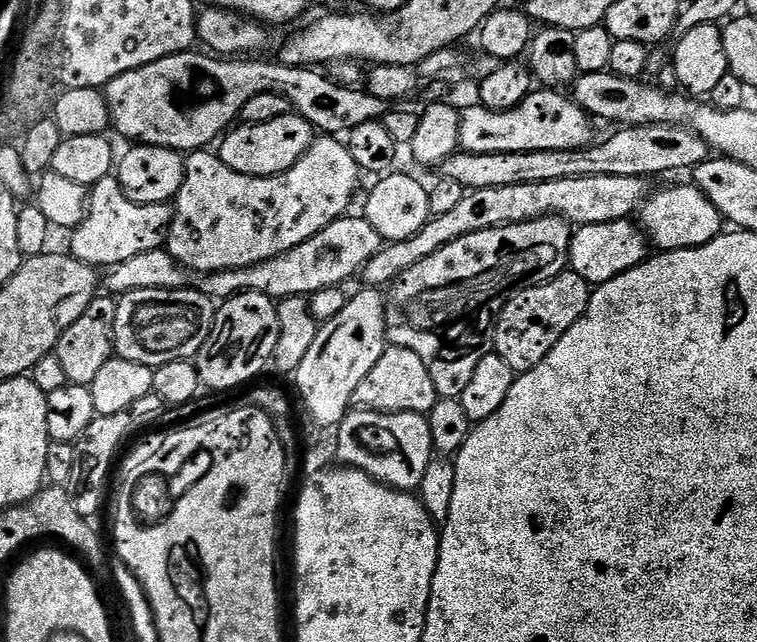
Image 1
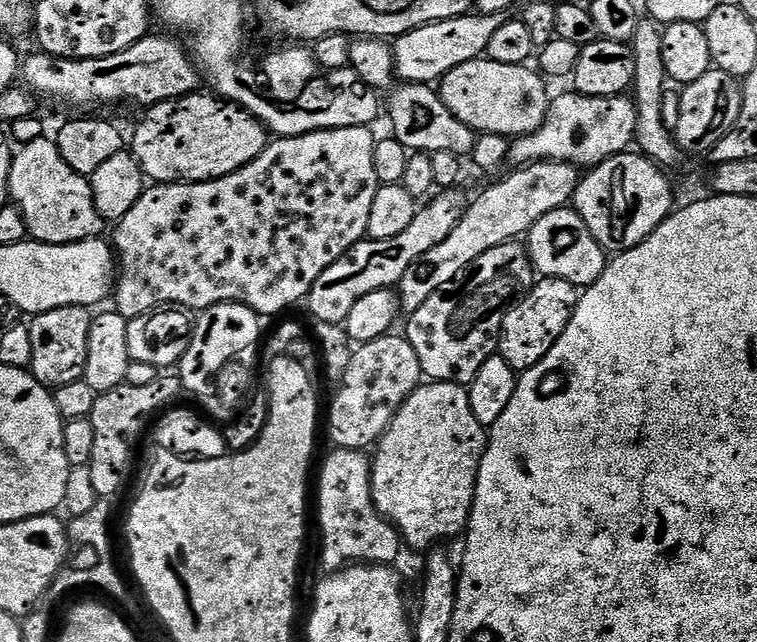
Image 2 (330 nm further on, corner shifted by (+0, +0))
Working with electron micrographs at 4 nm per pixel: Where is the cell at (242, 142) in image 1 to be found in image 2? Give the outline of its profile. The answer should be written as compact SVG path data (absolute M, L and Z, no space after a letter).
M212 94L200 95L183 96L177 100L151 105L145 111L148 113L145 114L144 121L137 126L136 133L130 136L131 154L149 181L157 184L197 184L217 180L234 174L242 166L254 162L254 158L258 158L258 154L262 154L262 150L268 147L268 129L245 108Z

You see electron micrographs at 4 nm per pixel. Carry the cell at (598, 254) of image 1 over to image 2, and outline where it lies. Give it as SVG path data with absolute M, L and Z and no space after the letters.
M565 206L538 218L526 233L528 256L532 267L541 277L549 280L565 280L578 290L589 288L602 274L606 263L604 248L590 234L586 222L576 213L575 207Z

